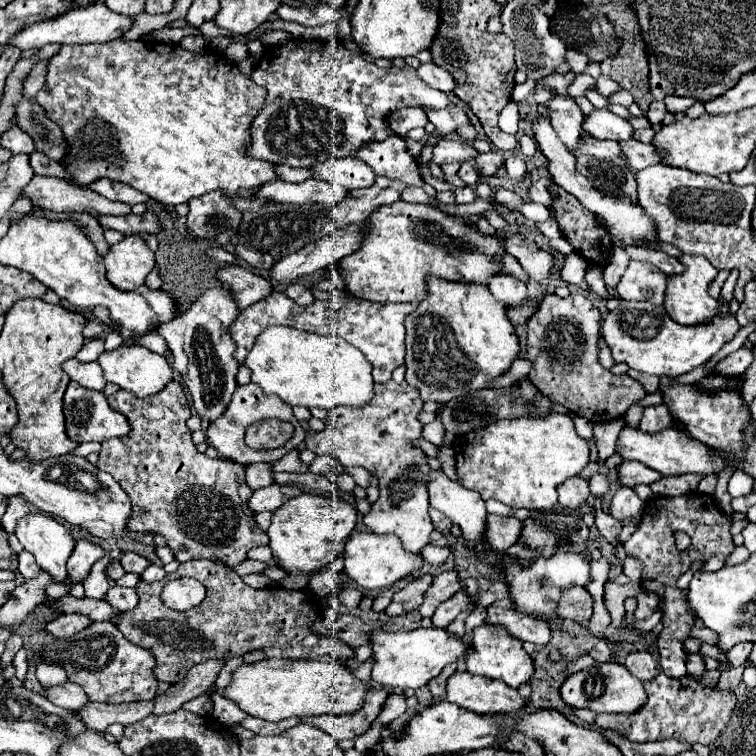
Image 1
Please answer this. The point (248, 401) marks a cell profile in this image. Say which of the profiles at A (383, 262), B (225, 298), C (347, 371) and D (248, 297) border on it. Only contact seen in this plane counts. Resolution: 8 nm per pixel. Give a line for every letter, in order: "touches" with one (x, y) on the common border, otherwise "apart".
A: apart
B: touches (225, 408)
C: touches (271, 394)
D: apart

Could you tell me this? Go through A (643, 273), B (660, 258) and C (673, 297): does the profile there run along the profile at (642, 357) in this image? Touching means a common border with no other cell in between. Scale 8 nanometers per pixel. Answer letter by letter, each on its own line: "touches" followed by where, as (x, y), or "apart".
A: touches (641, 300)
B: apart
C: touches (682, 323)

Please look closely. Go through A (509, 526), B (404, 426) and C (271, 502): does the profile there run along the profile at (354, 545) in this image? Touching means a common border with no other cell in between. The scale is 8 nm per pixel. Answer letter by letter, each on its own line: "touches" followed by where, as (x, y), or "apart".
A: apart
B: touches (399, 540)
C: apart

